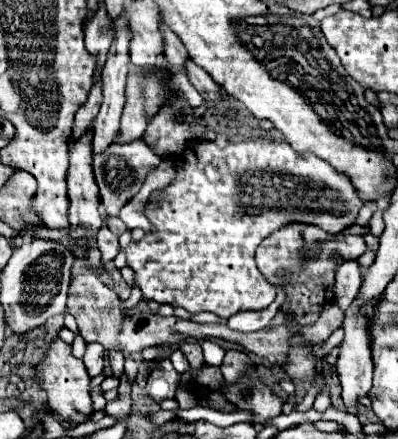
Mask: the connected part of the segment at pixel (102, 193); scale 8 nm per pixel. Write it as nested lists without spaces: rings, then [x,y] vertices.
[[[115,140],[101,154],[93,154],[93,174],[99,186],[99,198],[103,210],[109,216],[119,216],[119,210],[139,192],[145,176],[159,164],[161,158],[143,140],[131,140],[131,142]]]

